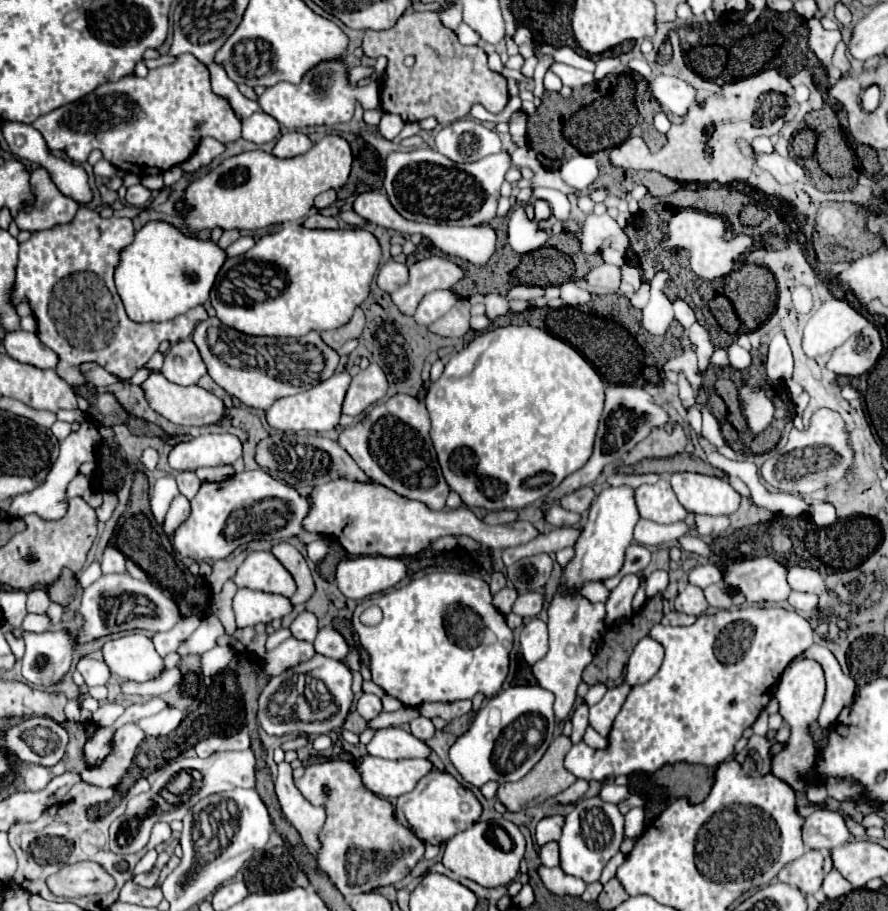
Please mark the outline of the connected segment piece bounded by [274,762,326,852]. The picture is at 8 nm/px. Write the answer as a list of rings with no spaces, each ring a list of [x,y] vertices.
[[[286,762],[278,764],[278,776],[274,780],[274,789],[284,818],[298,830],[306,848],[310,852],[316,852],[320,846],[318,832],[320,832],[324,818],[326,818],[324,808],[310,806],[310,802],[298,792],[292,768]]]

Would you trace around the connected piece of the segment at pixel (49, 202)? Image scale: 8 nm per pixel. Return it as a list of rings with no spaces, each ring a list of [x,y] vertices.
[[[44,168],[32,170],[32,188],[36,194],[36,204],[32,212],[20,212],[14,222],[20,230],[28,232],[40,232],[50,230],[58,224],[70,224],[70,220],[76,216],[78,204],[64,196],[54,182],[50,180],[48,172]]]

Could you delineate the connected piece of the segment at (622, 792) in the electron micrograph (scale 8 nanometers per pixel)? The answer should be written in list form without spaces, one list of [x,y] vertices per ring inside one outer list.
[[[604,784],[602,788],[600,788],[600,798],[604,800],[604,802],[614,802],[614,804],[618,804],[618,802],[622,802],[622,800],[626,800],[630,794],[628,794],[628,788],[626,786],[616,786],[616,784]]]

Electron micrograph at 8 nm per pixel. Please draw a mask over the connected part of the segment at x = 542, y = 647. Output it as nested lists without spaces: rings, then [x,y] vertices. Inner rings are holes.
[[[532,618],[528,624],[522,626],[520,632],[520,650],[524,660],[532,666],[548,652],[548,630],[546,624],[538,618]]]

